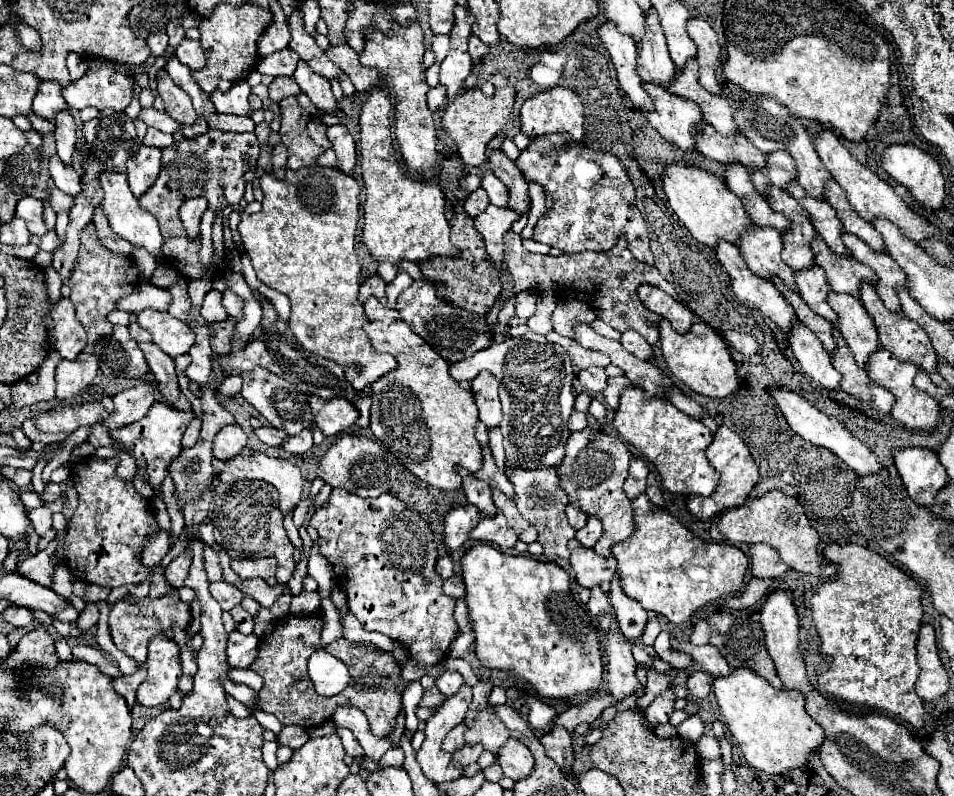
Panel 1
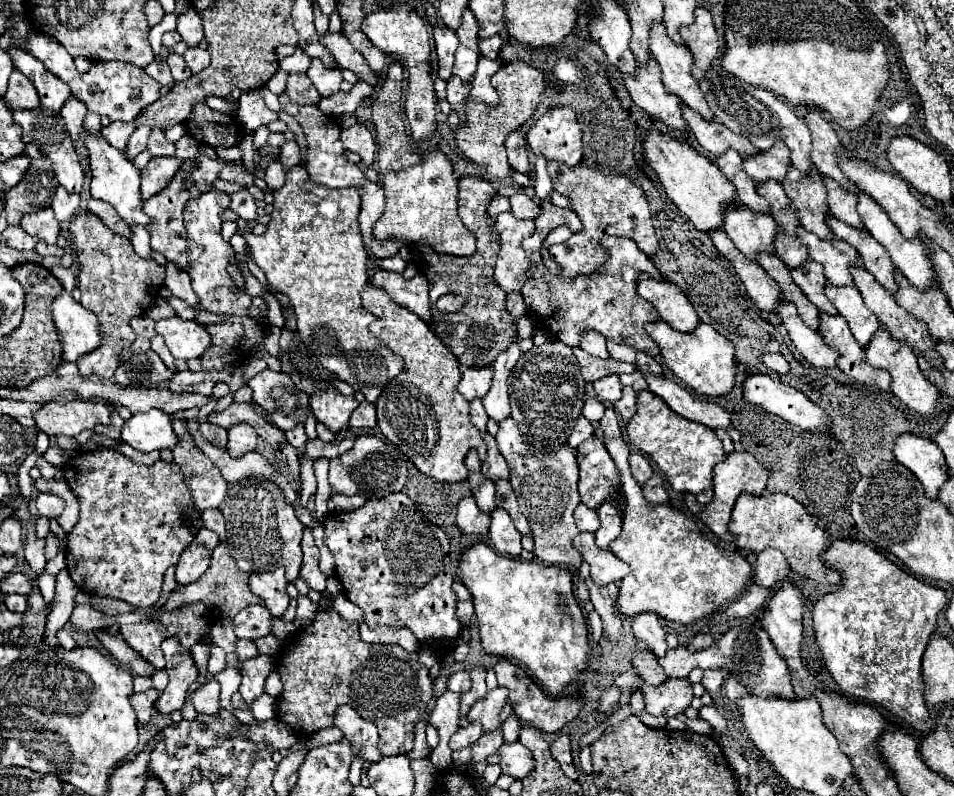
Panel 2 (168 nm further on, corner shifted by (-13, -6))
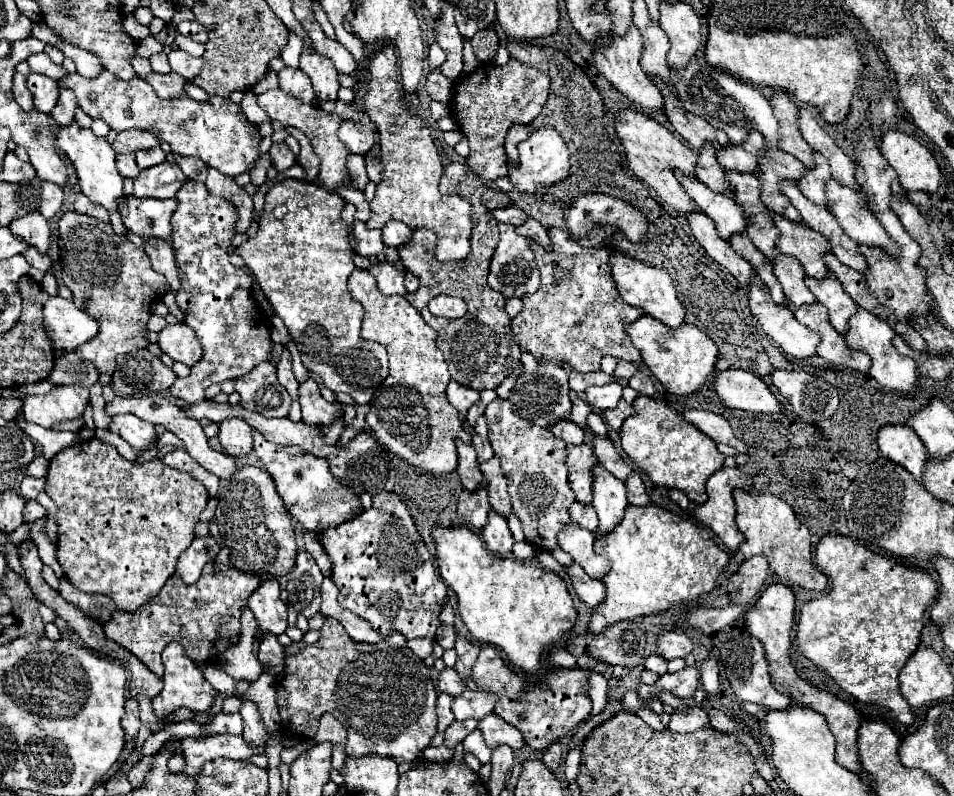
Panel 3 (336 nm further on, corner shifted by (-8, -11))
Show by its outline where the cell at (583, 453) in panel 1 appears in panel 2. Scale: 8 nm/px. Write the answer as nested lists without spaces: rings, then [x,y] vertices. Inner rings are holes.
[[[593,435],[577,447],[577,463],[579,495],[587,507],[599,509],[603,501],[613,497],[611,493],[619,493],[619,475],[615,473],[613,459],[599,437]]]

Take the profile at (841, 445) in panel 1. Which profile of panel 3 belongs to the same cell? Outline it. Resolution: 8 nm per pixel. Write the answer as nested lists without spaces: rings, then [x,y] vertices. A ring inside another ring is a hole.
[[[724,370],[714,378],[716,392],[728,408],[754,414],[784,414],[784,404],[768,390],[768,386],[746,370]]]

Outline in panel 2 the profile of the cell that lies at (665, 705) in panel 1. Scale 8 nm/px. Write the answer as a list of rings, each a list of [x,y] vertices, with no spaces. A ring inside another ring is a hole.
[[[667,679],[657,687],[641,681],[639,691],[643,693],[647,713],[667,719],[683,713],[693,699],[693,685],[687,679]]]

